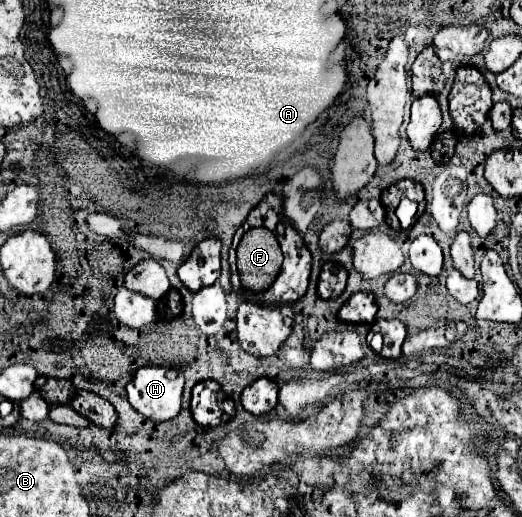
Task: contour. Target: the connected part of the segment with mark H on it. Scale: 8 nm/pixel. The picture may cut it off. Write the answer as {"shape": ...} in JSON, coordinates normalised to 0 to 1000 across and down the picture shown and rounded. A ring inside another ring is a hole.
{"shape":[[[272,710],[241,745],[249,783],[295,818],[326,814],[345,799],[352,725],[326,710]]]}

